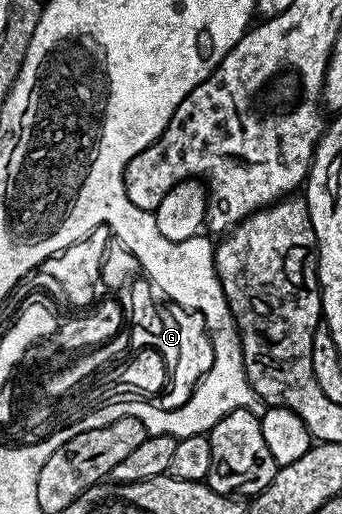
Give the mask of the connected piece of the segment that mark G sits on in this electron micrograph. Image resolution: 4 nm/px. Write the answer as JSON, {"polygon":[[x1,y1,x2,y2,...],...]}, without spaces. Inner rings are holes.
{"polygon":[[151,274,146,275,146,283,130,283,130,309,134,321,142,325,142,349,138,349,138,357,150,351,156,353,162,363,162,399,154,409,160,413,179,413,178,403,182,409,182,401,188,395,190,383,194,381,195,396,203,388,204,382,208,381,206,377,198,375,208,365,216,365,216,359,212,359,216,353,215,340,209,329,208,317,204,316,203,309,176,301],[198,349,206,351,202,355,202,365,198,365,200,353,194,353]]}

